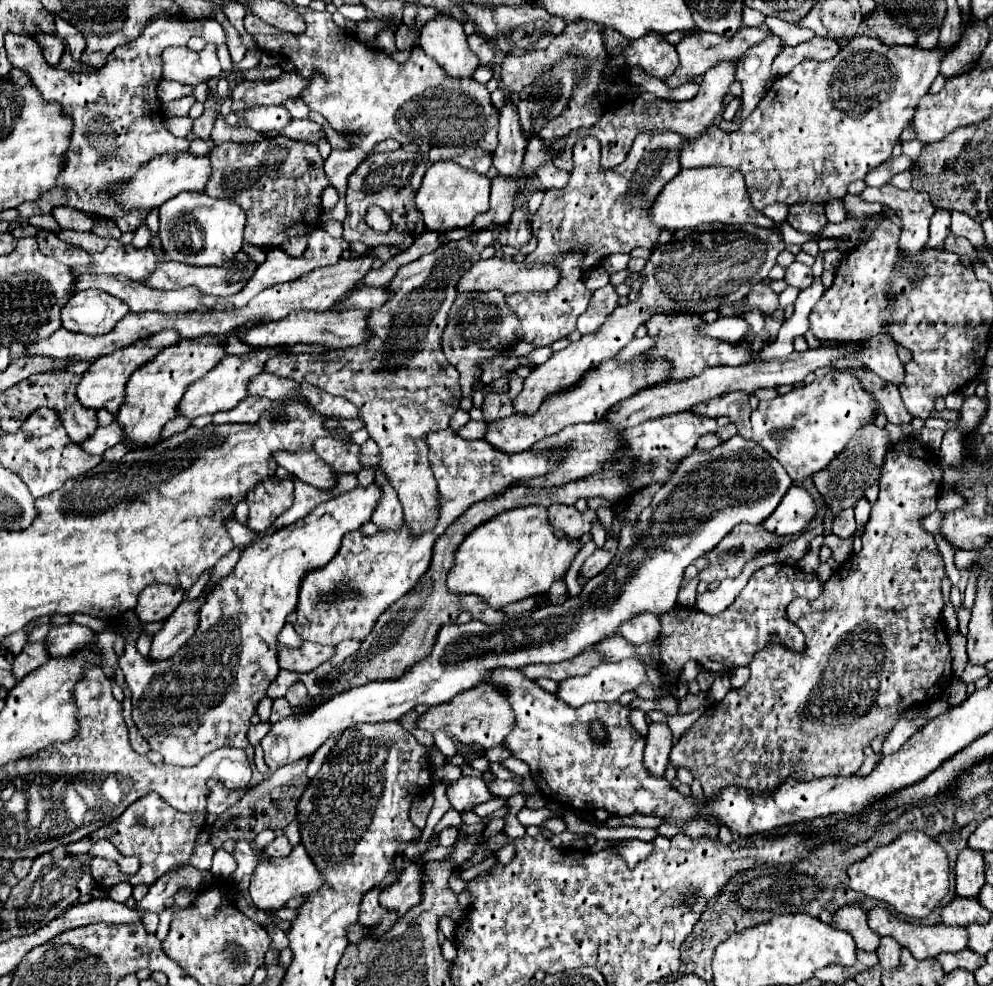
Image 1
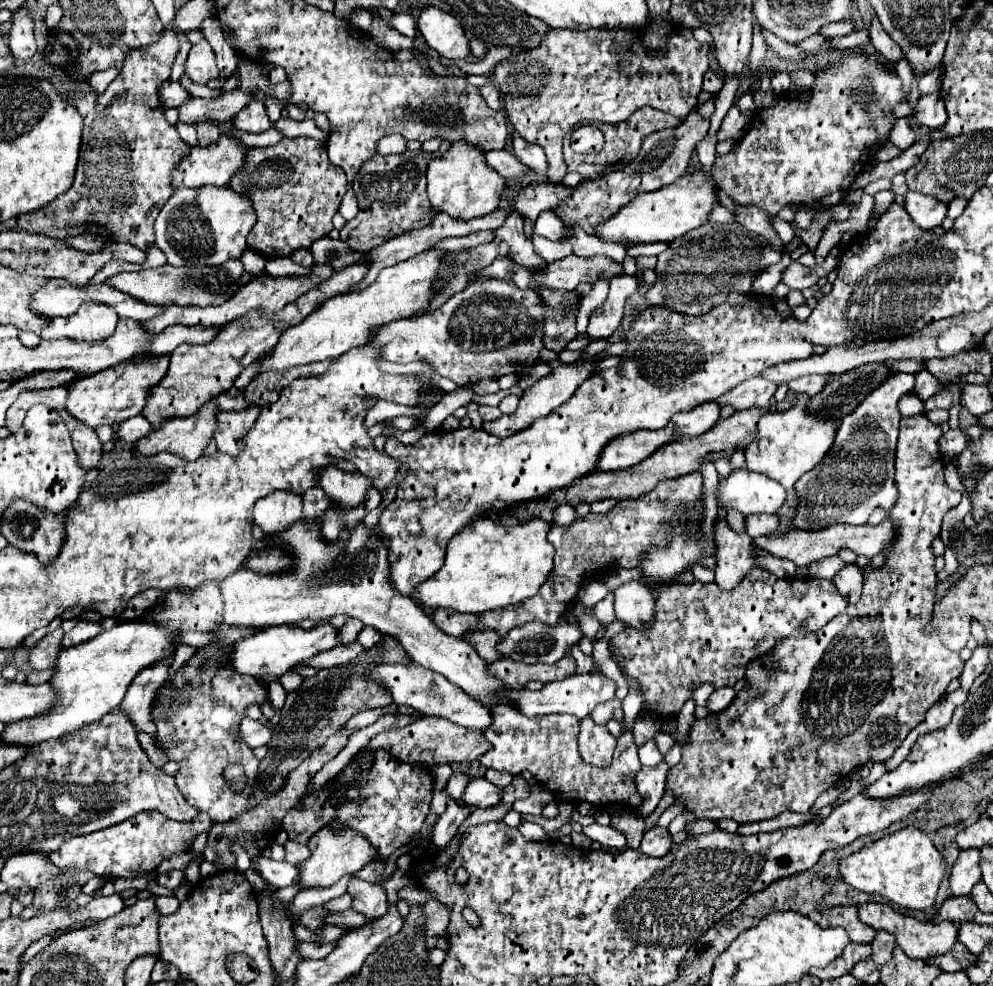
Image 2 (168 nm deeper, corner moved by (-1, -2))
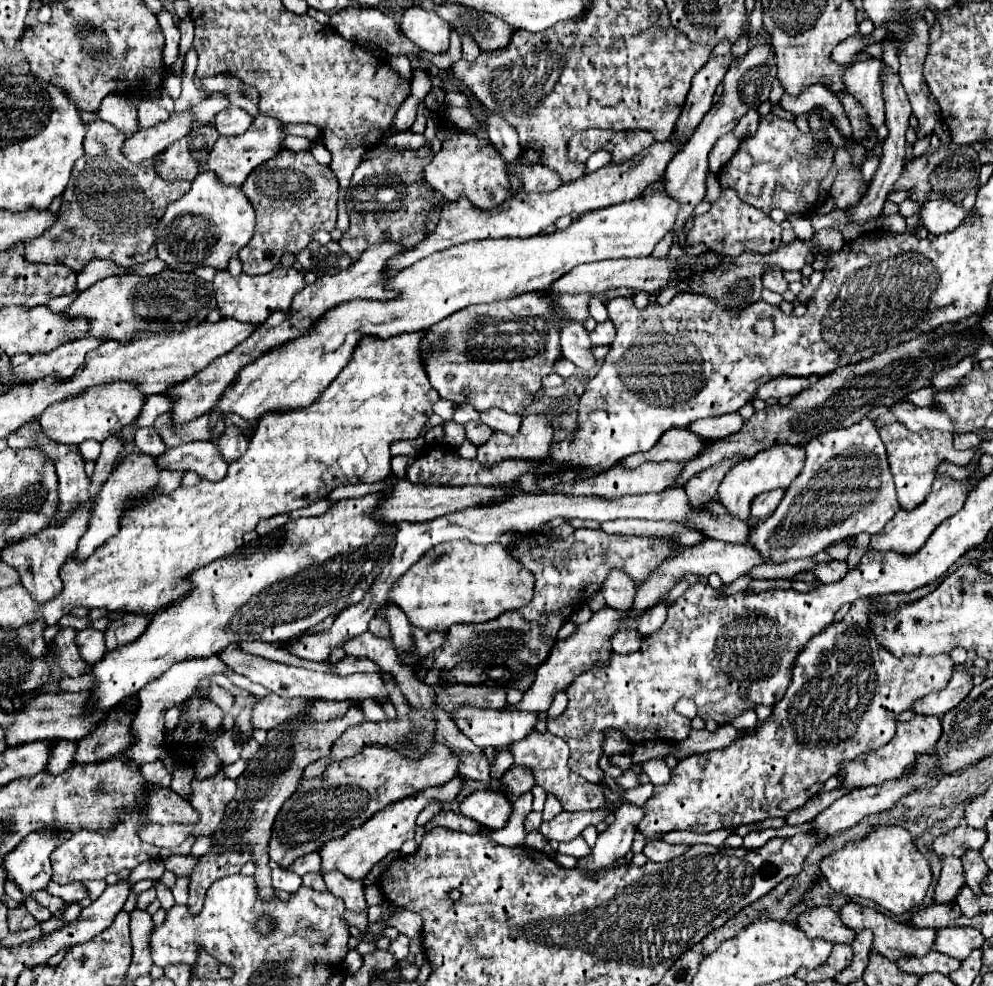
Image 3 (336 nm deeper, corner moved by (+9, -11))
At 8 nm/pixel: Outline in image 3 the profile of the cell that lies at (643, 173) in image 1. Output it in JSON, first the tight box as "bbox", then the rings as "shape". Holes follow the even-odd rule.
{"bbox":[676,41,732,131],"shape":[[[722,41],[714,47],[710,61],[694,75],[692,89],[688,93],[682,115],[676,123],[676,131],[694,131],[712,107],[712,97],[716,87],[722,83],[728,67],[732,63],[732,43]]]}

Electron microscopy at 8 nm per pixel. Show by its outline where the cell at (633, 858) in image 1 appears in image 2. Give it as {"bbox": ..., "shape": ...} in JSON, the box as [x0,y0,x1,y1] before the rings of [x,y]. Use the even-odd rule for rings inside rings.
{"bbox":[640,828,672,856],"shape":[[[652,828],[644,832],[644,838],[640,842],[640,852],[646,856],[664,856],[672,846],[672,838],[666,828]]]}

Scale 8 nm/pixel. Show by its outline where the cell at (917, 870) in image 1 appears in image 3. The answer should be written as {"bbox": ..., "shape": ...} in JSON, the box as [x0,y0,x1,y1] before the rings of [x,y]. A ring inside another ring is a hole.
{"bbox":[820,825,932,915],"shape":[[[900,825],[872,827],[864,839],[846,843],[842,849],[824,857],[820,869],[834,891],[870,899],[894,915],[902,915],[916,907],[932,883],[926,857],[916,849],[912,835]]]}

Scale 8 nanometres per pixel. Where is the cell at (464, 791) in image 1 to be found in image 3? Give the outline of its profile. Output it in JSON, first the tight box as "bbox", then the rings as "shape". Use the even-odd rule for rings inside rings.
{"bbox":[460,789,512,831],"shape":[[[492,789],[474,791],[460,803],[460,813],[484,827],[490,827],[490,831],[498,831],[506,827],[512,813],[512,803],[502,793],[496,793]]]}

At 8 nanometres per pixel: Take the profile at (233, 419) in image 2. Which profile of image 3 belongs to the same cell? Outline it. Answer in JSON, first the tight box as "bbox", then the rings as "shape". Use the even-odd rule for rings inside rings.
{"bbox":[156,441,228,481],"shape":[[[196,441],[186,443],[174,449],[168,449],[164,455],[156,457],[156,467],[166,471],[194,471],[202,479],[222,481],[226,477],[228,465],[220,455],[216,455],[214,441]]]}

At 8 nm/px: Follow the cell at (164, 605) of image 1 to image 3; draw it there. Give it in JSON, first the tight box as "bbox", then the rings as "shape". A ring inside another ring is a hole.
{"bbox":[106,613,150,651],"shape":[[[130,613],[122,619],[114,619],[110,623],[110,627],[106,629],[108,651],[116,651],[128,643],[134,643],[144,633],[148,623],[150,621],[144,615],[134,615],[134,613]]]}

